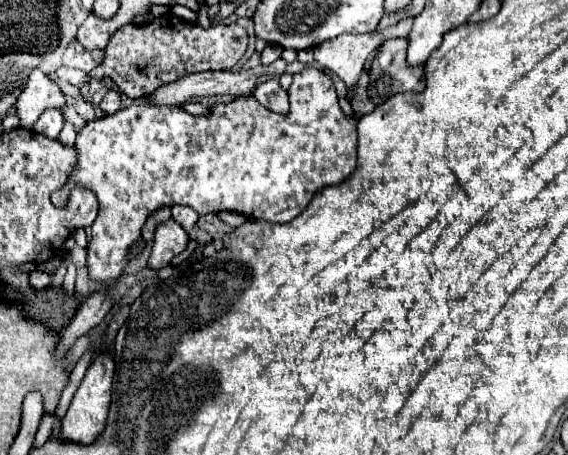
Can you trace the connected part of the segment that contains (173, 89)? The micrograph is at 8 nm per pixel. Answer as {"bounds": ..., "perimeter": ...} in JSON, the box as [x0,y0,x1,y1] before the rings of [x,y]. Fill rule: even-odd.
{"bounds":[145,58,286,106],"perimeter":[[[279,58],[268,68],[265,66],[257,66],[253,70],[247,72],[203,72],[203,74],[193,74],[193,76],[185,76],[175,80],[173,84],[165,84],[159,90],[151,92],[149,96],[145,96],[145,100],[153,106],[181,106],[191,98],[203,98],[203,96],[217,96],[217,94],[235,94],[235,96],[247,96],[255,90],[255,82],[261,74],[281,75],[285,72],[286,62]]]}

